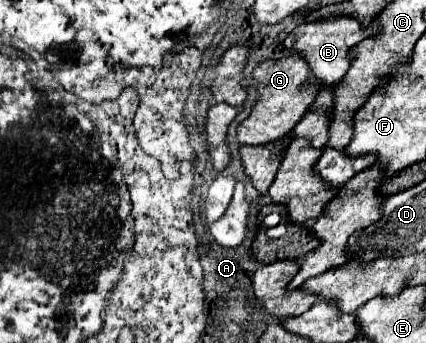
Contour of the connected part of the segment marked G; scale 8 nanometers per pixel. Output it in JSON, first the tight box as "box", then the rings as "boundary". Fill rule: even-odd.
{"box":[237,54,327,144],"boundary":[[[291,54],[289,58],[281,58],[281,60],[267,60],[263,64],[259,64],[253,72],[255,82],[259,86],[261,92],[261,100],[255,104],[253,114],[239,124],[237,128],[237,138],[241,144],[267,144],[273,140],[279,140],[287,134],[287,130],[291,130],[291,126],[295,126],[295,122],[299,122],[299,118],[303,118],[303,110],[307,110],[307,106],[311,106],[311,102],[315,102],[315,94],[327,86],[319,86],[319,82],[315,82],[315,78],[311,78],[311,70],[307,70],[307,62],[303,62],[303,58],[299,58],[299,54]],[[303,82],[311,82],[311,86],[307,86],[307,90],[303,90]]]}

